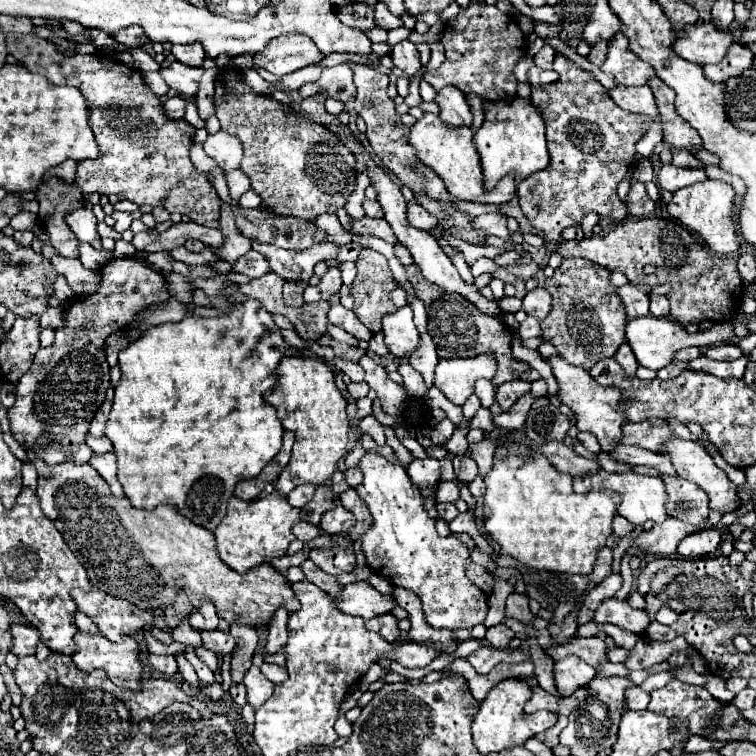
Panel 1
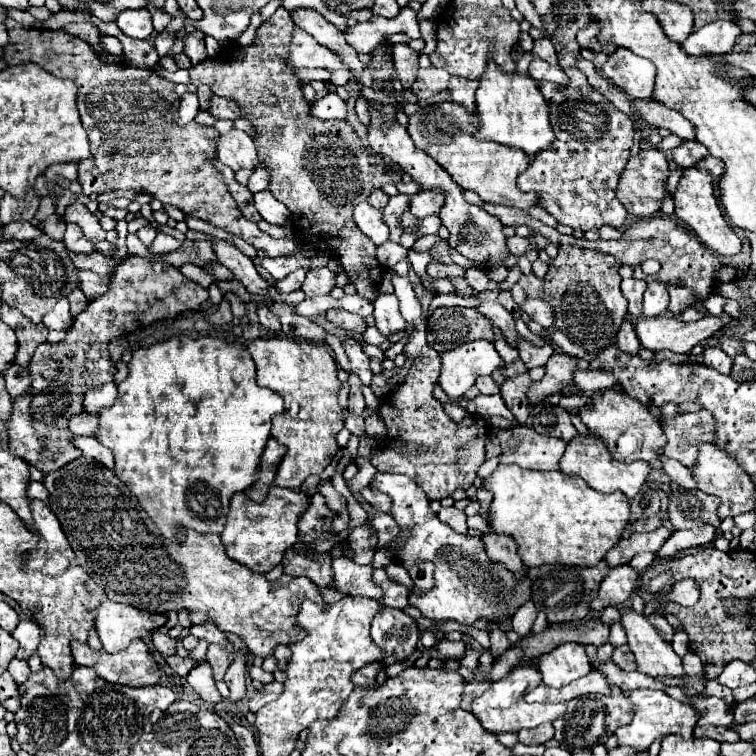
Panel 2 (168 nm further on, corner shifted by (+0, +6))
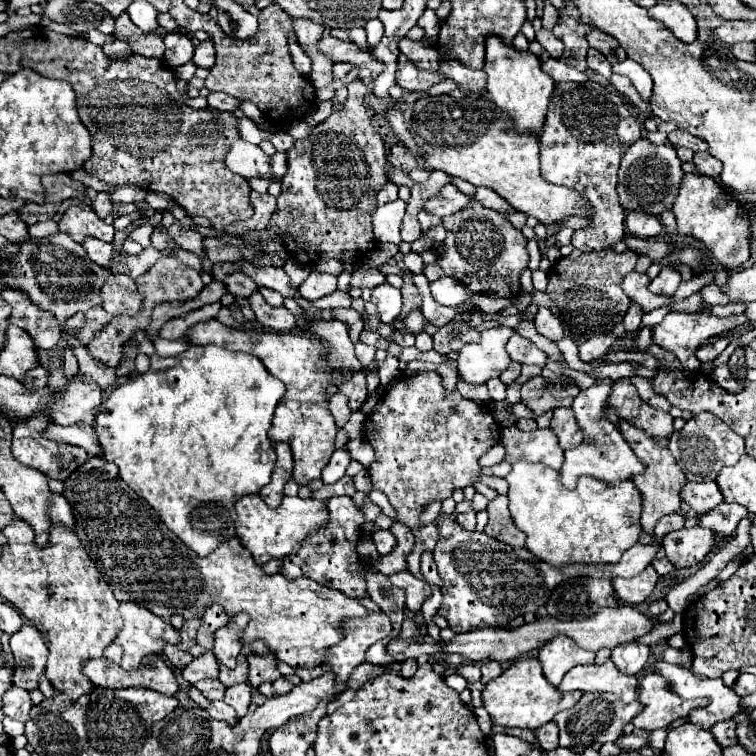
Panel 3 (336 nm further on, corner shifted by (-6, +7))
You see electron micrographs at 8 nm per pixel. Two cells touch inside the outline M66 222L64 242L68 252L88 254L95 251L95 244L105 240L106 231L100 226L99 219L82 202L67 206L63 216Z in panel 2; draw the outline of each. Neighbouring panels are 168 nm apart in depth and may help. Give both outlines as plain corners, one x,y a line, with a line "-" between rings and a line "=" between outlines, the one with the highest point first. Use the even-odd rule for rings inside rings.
73,202
67,206
63,219
66,223
77,224
85,238
94,245
105,240
106,231
100,226
99,219
82,202
=
66,223
66,233
61,242
64,242
68,252
75,252
75,254
88,254
95,251
94,243
85,238
82,229
77,224

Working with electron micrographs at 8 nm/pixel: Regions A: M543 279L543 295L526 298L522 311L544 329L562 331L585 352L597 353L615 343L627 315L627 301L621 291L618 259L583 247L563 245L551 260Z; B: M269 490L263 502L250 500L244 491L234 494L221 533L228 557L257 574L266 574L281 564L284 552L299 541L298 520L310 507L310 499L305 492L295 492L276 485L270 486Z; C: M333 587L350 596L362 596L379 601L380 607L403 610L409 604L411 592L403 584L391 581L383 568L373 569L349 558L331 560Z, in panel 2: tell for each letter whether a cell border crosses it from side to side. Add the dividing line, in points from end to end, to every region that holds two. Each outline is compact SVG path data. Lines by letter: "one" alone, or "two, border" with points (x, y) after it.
A: two, border (542, 295), (552, 308), (554, 315), (553, 327)
B: one
C: two, border (373, 569), (370, 578), (382, 592), (380, 601)

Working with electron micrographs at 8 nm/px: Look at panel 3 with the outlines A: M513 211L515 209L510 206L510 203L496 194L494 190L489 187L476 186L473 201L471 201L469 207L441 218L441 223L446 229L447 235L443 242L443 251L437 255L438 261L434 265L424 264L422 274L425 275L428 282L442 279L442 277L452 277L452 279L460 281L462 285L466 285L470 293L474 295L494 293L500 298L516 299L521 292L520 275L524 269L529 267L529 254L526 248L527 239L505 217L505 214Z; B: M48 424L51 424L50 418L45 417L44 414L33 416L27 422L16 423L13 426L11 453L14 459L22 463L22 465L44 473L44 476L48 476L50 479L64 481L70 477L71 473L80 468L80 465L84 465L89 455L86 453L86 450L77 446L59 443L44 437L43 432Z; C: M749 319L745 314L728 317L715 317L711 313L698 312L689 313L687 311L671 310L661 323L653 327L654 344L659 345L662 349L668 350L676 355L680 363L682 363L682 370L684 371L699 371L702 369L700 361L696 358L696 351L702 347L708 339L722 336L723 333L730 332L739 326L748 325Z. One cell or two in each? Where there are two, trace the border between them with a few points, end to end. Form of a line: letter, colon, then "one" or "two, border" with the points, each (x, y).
A: two, border (473, 200), (477, 200), (483, 206), (498, 210), (504, 214)
B: one
C: one

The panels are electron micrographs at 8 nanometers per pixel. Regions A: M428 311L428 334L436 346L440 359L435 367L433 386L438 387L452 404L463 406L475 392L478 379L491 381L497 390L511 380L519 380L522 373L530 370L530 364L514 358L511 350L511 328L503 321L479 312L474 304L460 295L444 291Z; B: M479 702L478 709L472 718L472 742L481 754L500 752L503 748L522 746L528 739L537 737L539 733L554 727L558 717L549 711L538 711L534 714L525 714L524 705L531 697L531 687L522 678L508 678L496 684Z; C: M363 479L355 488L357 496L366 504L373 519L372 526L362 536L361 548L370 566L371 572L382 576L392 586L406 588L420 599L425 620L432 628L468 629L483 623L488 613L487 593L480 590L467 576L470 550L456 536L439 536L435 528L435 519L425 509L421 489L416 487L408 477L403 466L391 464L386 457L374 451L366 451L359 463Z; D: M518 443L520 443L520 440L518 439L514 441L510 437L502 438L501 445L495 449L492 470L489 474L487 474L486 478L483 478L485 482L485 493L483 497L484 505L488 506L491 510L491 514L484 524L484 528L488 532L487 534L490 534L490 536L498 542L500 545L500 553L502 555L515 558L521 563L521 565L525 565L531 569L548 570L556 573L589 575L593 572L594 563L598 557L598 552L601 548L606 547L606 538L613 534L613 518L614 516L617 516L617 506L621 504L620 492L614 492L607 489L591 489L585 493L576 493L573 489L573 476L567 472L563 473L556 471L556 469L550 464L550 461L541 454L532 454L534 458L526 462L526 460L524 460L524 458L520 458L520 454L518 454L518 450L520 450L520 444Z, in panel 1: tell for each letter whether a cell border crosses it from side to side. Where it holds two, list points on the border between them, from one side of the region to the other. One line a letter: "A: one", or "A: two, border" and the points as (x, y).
A: two, border (440, 359), (470, 357), (478, 353), (487, 352), (496, 363), (496, 371), (491, 380)
B: one
C: one
D: one

